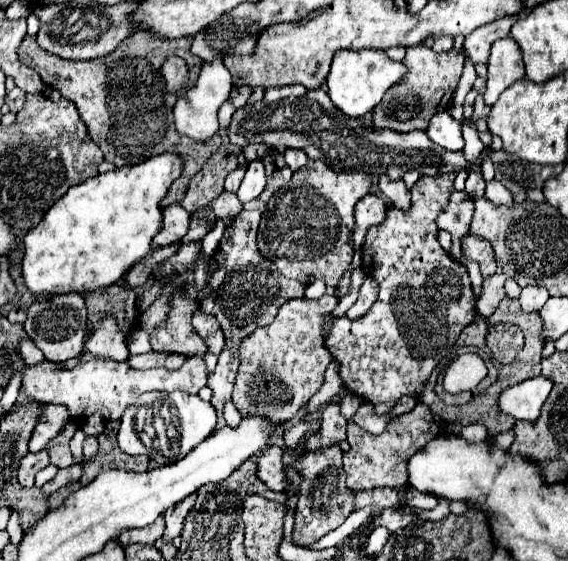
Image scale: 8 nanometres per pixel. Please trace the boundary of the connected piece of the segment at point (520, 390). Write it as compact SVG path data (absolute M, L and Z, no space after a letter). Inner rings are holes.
M544 375L522 381L514 387L508 387L498 403L504 413L512 415L514 419L524 419L524 421L536 421L540 415L540 409L550 395L552 381Z

